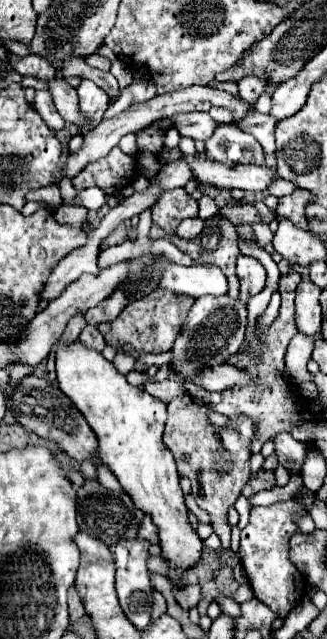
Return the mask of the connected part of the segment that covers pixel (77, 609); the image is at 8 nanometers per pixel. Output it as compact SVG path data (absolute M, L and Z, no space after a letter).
M70 587L70 591L68 591L68 609L70 609L70 621L78 621L80 617L86 615L84 605L82 605L82 601L78 599L74 587Z

